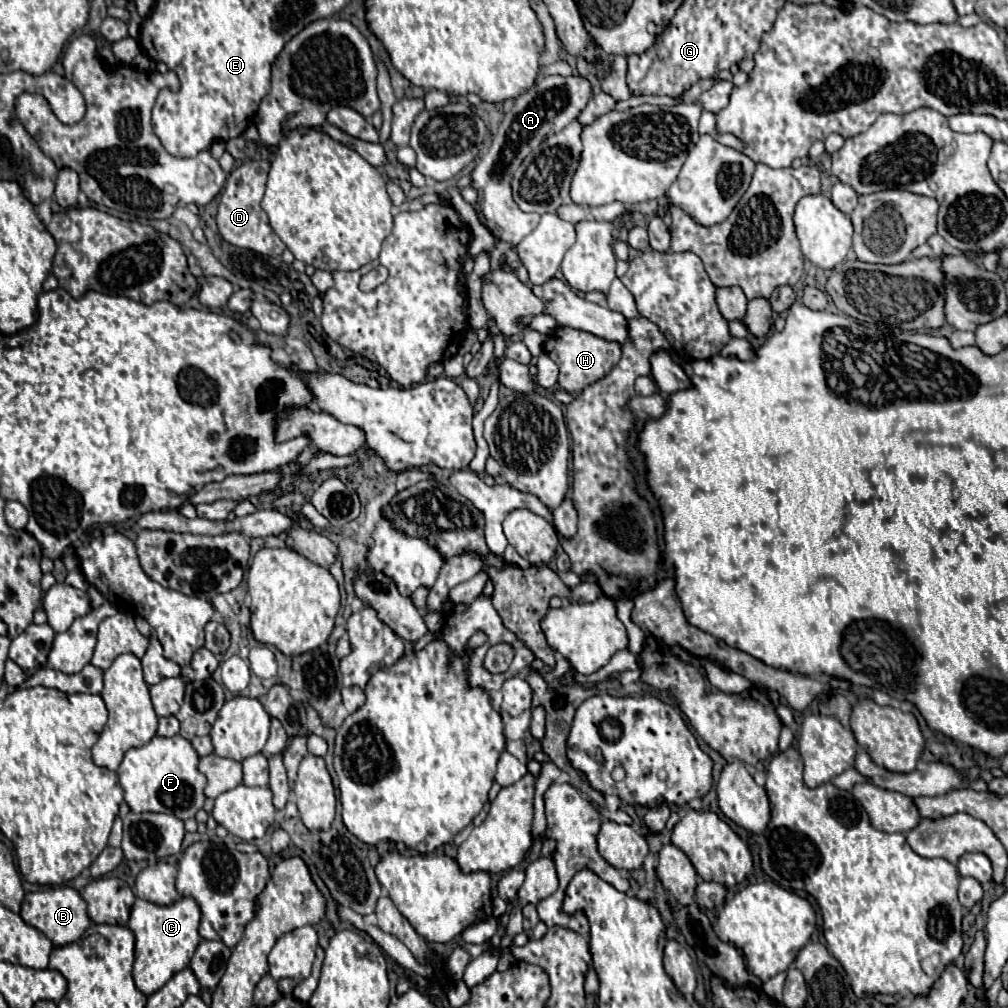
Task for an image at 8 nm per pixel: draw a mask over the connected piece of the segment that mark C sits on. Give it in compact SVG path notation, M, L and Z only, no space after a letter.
M181 897L173 905L155 905L145 899L135 901L135 907L131 909L129 929L135 933L133 979L141 993L151 995L159 991L171 979L171 975L183 971L189 965L191 955L201 943L199 921L201 909L191 897Z

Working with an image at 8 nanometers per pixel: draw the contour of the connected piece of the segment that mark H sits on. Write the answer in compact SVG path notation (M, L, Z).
M559 327L559 331L555 331L555 335L551 335L545 341L543 349L559 365L559 385L561 385L561 389L565 389L569 393L579 393L579 391L583 391L583 387L589 387L591 383L597 383L599 379L607 377L621 359L619 343L605 341L591 333L571 329L571 327Z

